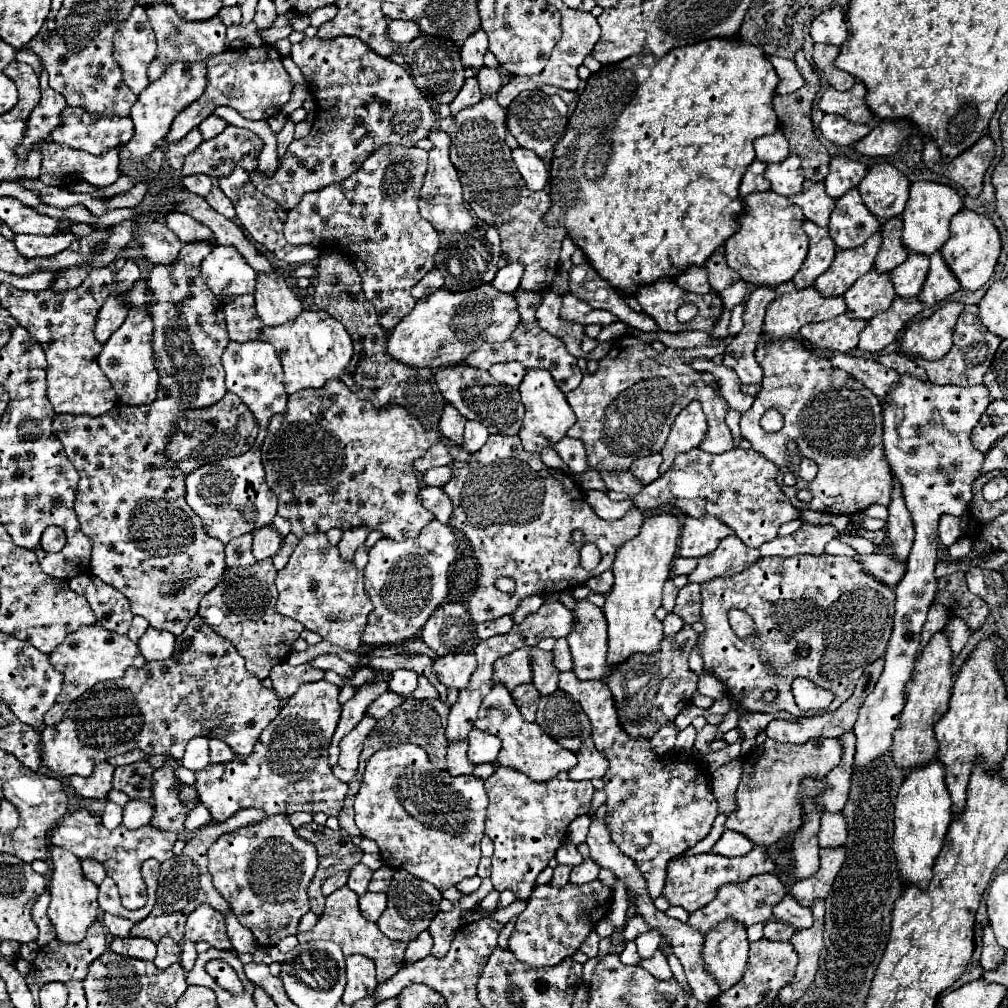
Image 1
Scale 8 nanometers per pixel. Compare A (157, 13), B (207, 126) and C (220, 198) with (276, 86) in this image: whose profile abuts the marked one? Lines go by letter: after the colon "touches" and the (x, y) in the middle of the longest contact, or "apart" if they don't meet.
A: touches (215, 54)
B: touches (205, 118)
C: apart

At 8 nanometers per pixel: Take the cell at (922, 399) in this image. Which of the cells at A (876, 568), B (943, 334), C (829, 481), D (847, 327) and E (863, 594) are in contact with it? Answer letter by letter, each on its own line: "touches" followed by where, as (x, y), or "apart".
A: touches (902, 576)
B: apart
C: touches (882, 441)
D: apart
E: touches (893, 621)

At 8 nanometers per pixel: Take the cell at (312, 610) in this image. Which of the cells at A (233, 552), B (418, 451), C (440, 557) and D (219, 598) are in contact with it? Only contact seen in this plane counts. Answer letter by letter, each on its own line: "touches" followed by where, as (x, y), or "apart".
A: apart
B: touches (312, 533)
C: touches (369, 612)
D: touches (278, 611)

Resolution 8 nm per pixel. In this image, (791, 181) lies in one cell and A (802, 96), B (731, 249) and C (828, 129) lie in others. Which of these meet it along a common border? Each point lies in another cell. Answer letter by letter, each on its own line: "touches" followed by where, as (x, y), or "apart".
A: touches (800, 163)
B: touches (779, 194)
C: apart

